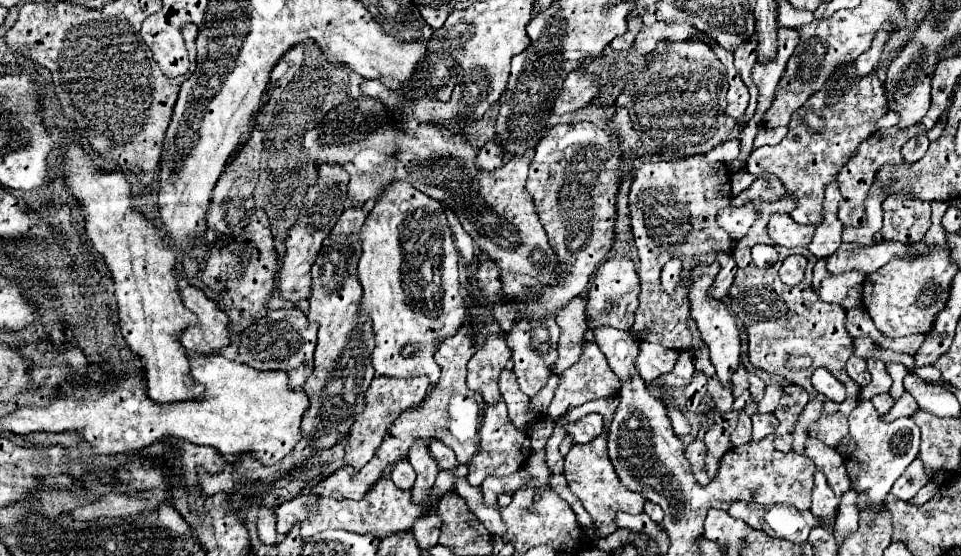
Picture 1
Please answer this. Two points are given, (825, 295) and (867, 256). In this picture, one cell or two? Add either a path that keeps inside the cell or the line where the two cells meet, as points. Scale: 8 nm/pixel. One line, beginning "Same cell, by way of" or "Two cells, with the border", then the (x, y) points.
Two cells, with the border (829, 274), (839, 275), (854, 270), (855, 272), (863, 273), (867, 276)

